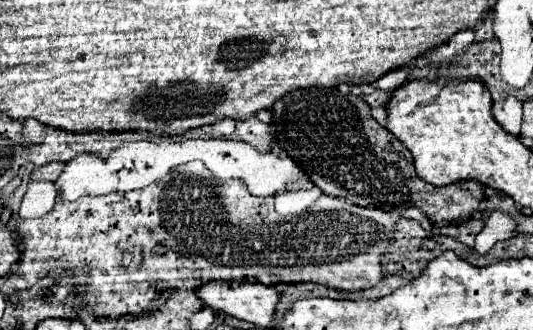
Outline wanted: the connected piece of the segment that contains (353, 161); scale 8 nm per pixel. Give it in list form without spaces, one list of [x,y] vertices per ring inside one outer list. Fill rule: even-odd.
[[[314,86],[286,94],[274,102],[270,112],[270,128],[276,132],[276,140],[324,194],[388,212],[416,206],[430,222],[468,220],[484,200],[484,186],[476,180],[462,180],[440,188],[420,180],[412,154],[372,118],[370,106],[360,96],[342,94],[338,88]]]

